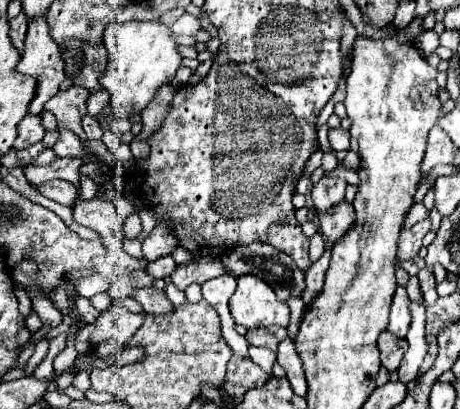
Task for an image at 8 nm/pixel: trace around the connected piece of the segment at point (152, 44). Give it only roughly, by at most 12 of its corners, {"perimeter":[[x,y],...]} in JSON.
{"perimeter":[[160,21],[110,23],[100,85],[114,117],[142,113],[180,53]]}

